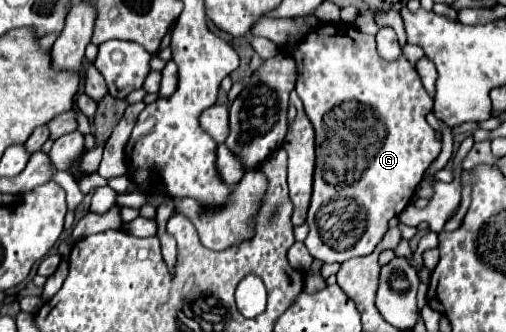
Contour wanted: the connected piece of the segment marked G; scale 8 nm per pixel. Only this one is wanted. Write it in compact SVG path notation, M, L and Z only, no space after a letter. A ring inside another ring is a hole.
M344 23L312 29L304 39L290 47L288 53L298 67L298 97L316 131L316 169L312 203L306 219L310 227L306 249L314 259L324 263L344 263L346 259L374 251L388 229L388 221L406 209L424 171L438 157L440 139L426 121L426 113L432 109L432 99L406 57L400 57L394 63L380 59L374 37Z

